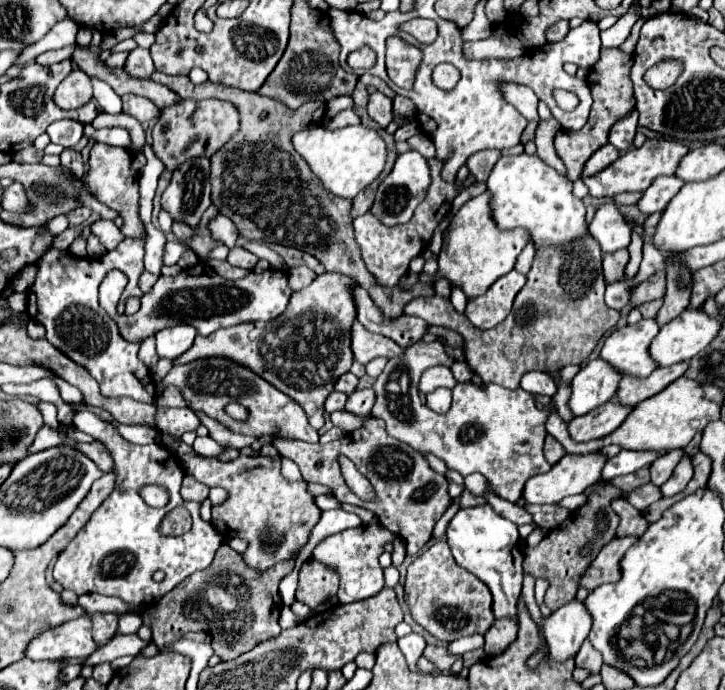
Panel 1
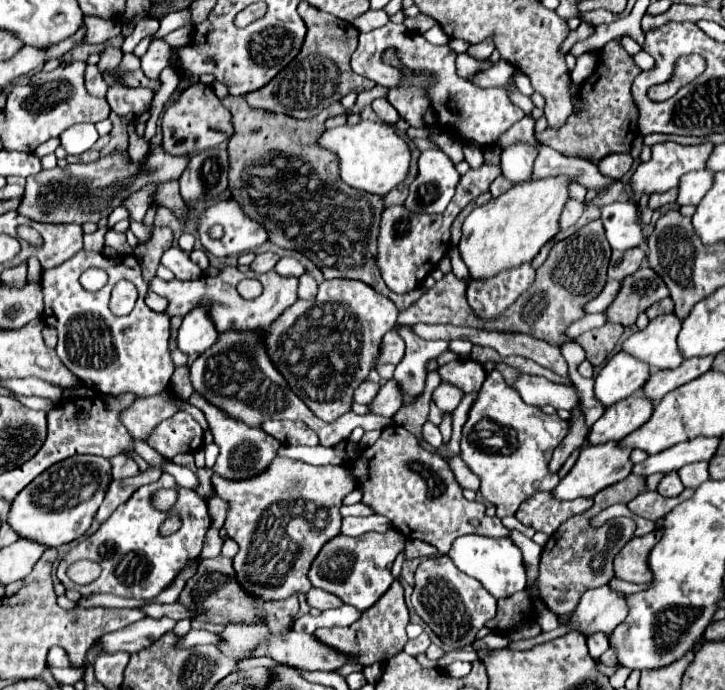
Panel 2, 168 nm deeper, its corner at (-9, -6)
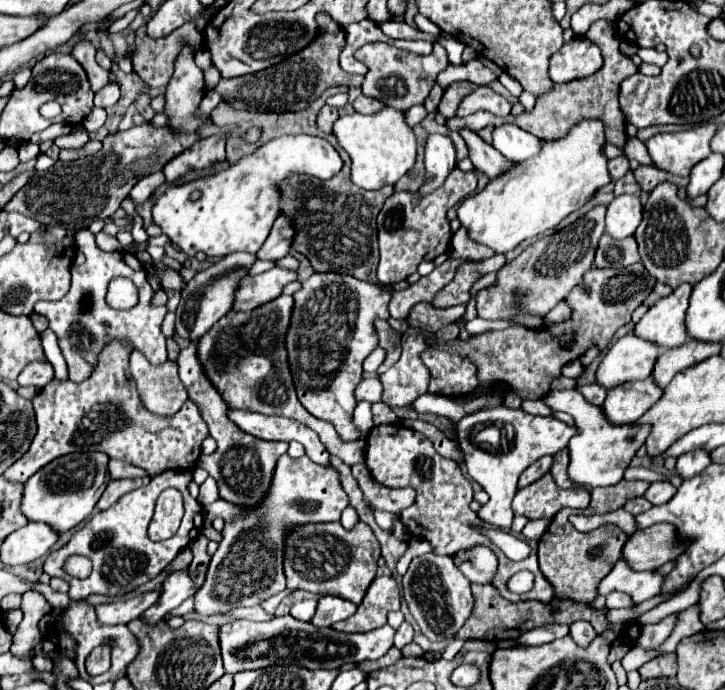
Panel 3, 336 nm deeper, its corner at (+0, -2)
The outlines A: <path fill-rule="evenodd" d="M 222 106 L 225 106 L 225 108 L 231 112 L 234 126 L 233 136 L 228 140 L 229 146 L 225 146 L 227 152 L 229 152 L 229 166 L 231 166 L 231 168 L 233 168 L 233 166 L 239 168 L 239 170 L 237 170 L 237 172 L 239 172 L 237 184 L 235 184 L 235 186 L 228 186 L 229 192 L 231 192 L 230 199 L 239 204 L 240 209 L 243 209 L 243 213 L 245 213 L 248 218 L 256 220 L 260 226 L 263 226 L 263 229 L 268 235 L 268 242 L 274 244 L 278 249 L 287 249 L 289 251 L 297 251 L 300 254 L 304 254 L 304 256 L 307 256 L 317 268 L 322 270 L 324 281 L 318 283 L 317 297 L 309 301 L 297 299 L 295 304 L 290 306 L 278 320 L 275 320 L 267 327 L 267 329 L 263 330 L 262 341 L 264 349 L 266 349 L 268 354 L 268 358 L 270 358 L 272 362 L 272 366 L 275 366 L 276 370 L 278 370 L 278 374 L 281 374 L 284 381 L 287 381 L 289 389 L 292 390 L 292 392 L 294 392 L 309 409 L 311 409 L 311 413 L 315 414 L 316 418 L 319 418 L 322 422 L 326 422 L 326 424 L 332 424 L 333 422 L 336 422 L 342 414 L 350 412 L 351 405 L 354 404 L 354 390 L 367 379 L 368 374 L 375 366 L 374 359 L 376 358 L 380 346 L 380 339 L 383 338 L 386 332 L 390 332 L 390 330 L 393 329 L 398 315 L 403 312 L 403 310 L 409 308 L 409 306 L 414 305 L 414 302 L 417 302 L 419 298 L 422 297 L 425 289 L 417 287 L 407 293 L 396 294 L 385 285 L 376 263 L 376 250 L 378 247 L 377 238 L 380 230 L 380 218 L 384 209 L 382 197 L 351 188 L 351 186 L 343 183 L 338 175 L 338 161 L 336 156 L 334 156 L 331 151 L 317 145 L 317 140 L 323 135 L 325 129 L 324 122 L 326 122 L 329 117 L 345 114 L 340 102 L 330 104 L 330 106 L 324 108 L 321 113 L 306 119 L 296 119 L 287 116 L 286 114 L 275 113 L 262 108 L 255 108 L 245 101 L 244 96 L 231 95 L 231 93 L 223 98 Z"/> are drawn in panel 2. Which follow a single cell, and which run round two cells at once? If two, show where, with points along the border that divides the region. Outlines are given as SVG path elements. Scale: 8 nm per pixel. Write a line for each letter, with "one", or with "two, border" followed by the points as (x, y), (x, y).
A: two, border (324, 280), (331, 278), (360, 279), (388, 297), (394, 303), (399, 313)

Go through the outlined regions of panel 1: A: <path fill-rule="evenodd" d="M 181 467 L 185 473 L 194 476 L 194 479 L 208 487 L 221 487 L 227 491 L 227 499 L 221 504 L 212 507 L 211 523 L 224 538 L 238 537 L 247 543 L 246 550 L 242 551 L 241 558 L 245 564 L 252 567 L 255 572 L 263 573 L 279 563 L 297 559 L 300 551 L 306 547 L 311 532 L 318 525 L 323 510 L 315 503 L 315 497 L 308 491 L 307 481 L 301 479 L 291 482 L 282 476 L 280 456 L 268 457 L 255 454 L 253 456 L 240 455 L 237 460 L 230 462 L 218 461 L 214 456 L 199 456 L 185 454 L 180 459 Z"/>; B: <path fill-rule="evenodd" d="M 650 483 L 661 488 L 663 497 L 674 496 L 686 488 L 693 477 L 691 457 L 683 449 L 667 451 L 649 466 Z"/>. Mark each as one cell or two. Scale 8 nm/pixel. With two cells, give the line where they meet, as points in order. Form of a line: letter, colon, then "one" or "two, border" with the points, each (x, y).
A: one
B: two, border (684, 453), (671, 471), (669, 478), (659, 486)

